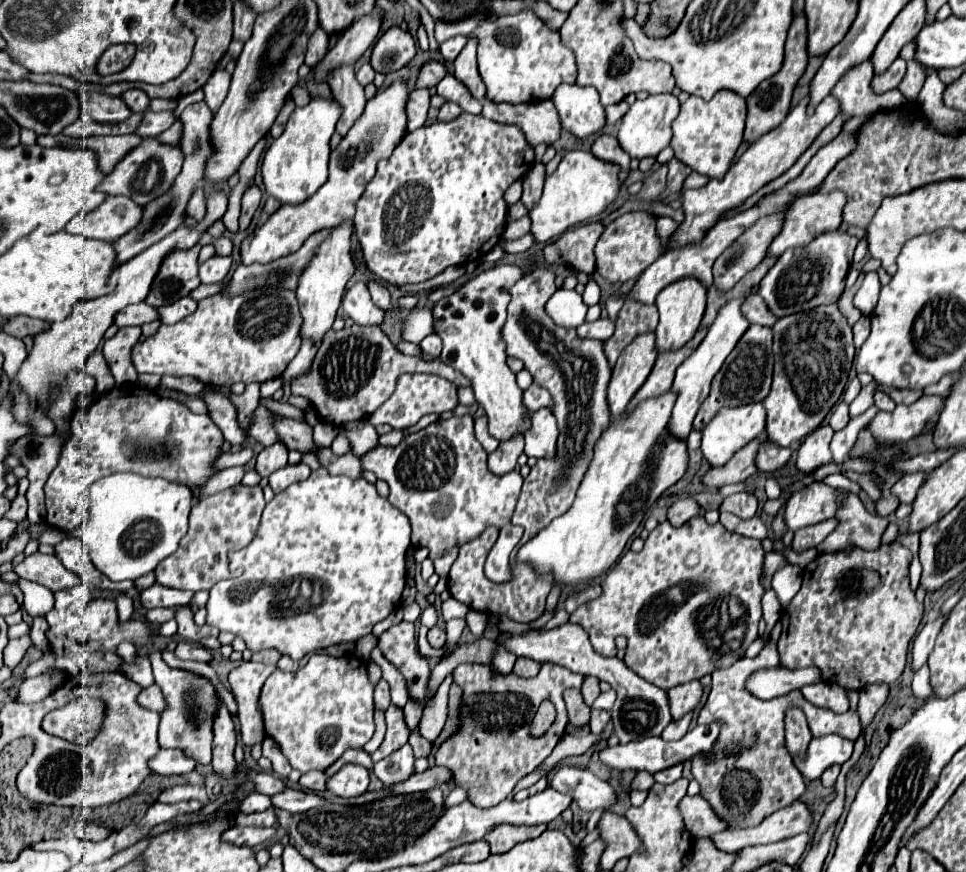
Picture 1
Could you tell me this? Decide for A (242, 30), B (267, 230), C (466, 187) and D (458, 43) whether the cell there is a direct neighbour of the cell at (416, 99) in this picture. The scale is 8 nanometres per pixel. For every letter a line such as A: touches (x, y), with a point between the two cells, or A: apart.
A: apart
B: touches (405, 112)
C: touches (415, 129)
D: apart

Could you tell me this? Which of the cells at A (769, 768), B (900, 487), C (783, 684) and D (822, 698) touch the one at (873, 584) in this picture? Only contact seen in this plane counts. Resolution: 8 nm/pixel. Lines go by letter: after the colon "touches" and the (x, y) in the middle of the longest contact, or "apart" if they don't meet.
A: touches (778, 654)
B: apart
C: touches (803, 667)
D: touches (834, 682)

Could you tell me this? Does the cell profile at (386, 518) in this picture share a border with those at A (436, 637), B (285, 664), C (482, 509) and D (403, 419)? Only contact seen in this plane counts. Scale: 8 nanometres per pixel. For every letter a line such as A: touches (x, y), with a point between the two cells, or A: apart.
A: apart
B: touches (295, 660)
C: touches (406, 516)
D: apart

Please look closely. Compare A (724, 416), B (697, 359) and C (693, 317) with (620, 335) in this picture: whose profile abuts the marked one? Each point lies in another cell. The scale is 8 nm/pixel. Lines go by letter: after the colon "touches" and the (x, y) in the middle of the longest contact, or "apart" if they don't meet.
A: apart
B: apart
C: touches (657, 316)

